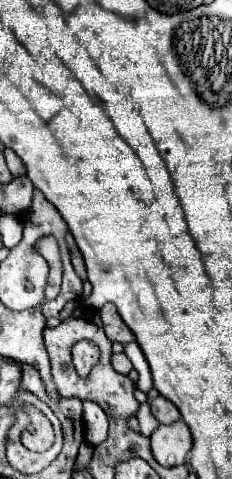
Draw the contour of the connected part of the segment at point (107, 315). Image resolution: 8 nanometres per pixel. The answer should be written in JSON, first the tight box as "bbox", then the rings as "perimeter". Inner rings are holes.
{"bbox":[99,304,133,344],"perimeter":[[[105,304],[99,312],[101,312],[105,334],[111,342],[121,342],[121,344],[133,342],[133,332],[125,328],[125,322],[121,320],[121,316],[117,316],[117,310],[113,308],[113,304]]]}

